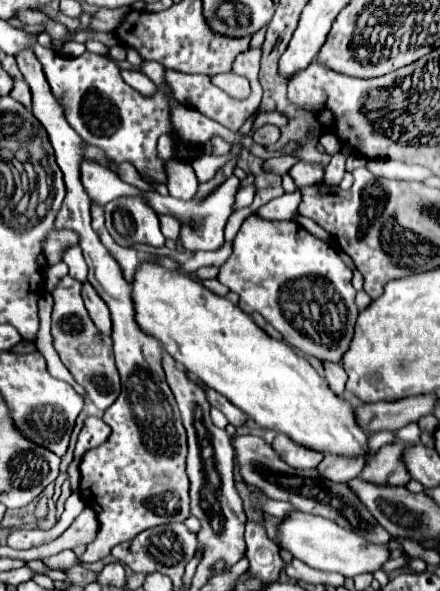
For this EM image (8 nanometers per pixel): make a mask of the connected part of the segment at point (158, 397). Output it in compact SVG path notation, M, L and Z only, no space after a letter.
M23 50L17 56L19 70L25 82L31 88L33 96L33 114L45 126L51 144L55 148L57 164L65 174L65 200L57 214L55 228L69 228L79 234L79 246L83 248L85 262L89 266L87 280L97 290L97 294L105 300L111 310L113 320L113 350L115 362L121 374L121 394L115 404L105 410L105 424L113 430L109 440L99 448L89 450L81 464L81 496L89 508L97 512L99 518L99 532L95 542L87 546L87 550L79 556L81 564L93 564L103 560L111 554L111 548L129 542L141 530L171 524L171 522L185 522L189 518L189 480L185 474L185 458L187 458L187 436L185 428L179 418L179 408L175 406L175 398L171 388L165 382L161 358L163 348L155 338L141 334L139 326L135 326L135 310L131 302L131 286L125 282L123 272L115 258L111 258L109 250L101 244L97 234L91 228L89 206L91 198L83 190L79 178L79 166L83 162L83 154L87 142L79 138L79 134L67 124L63 106L51 94L47 78L43 74L43 66L31 54L31 50Z

